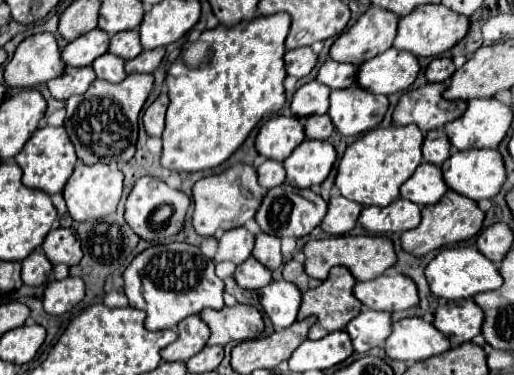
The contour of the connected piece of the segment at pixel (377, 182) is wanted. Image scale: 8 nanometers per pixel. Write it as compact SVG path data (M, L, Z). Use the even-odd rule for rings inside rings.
M415 124L373 128L345 150L345 156L339 162L335 186L347 200L353 200L361 206L387 206L399 198L401 184L421 164L421 146L423 132L415 128Z

